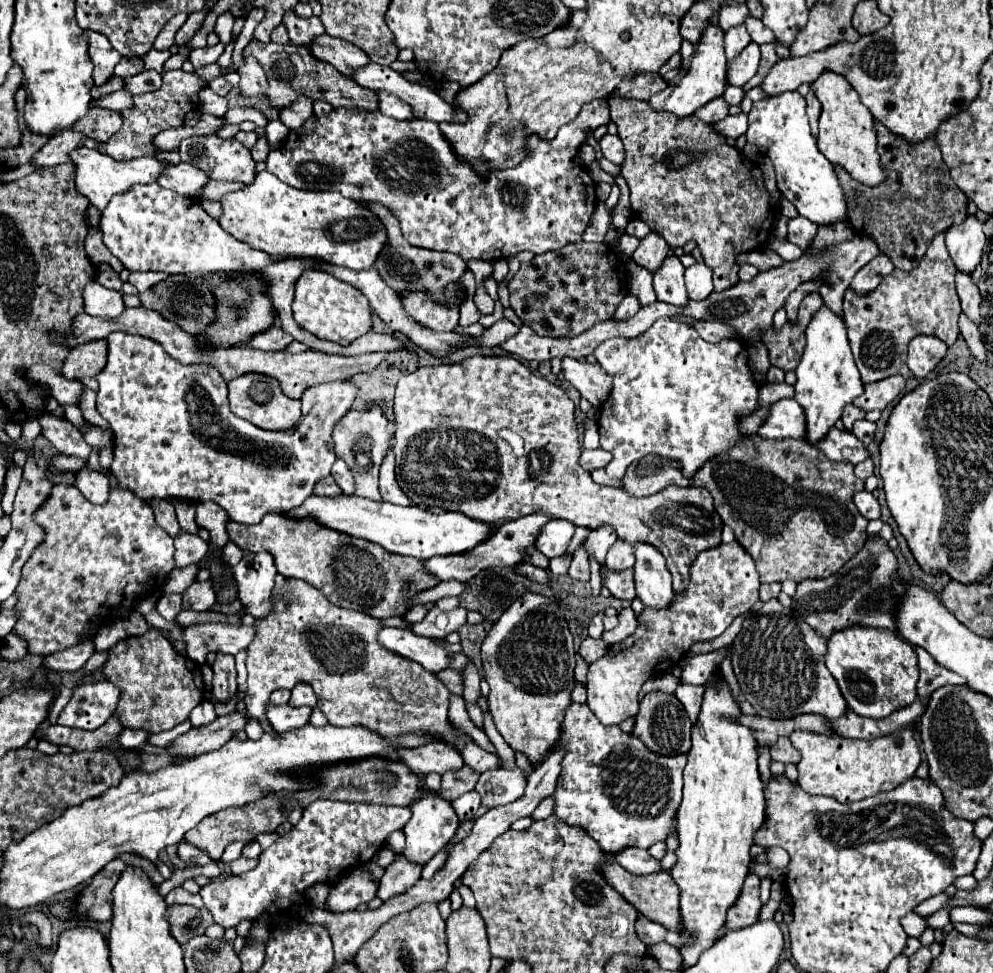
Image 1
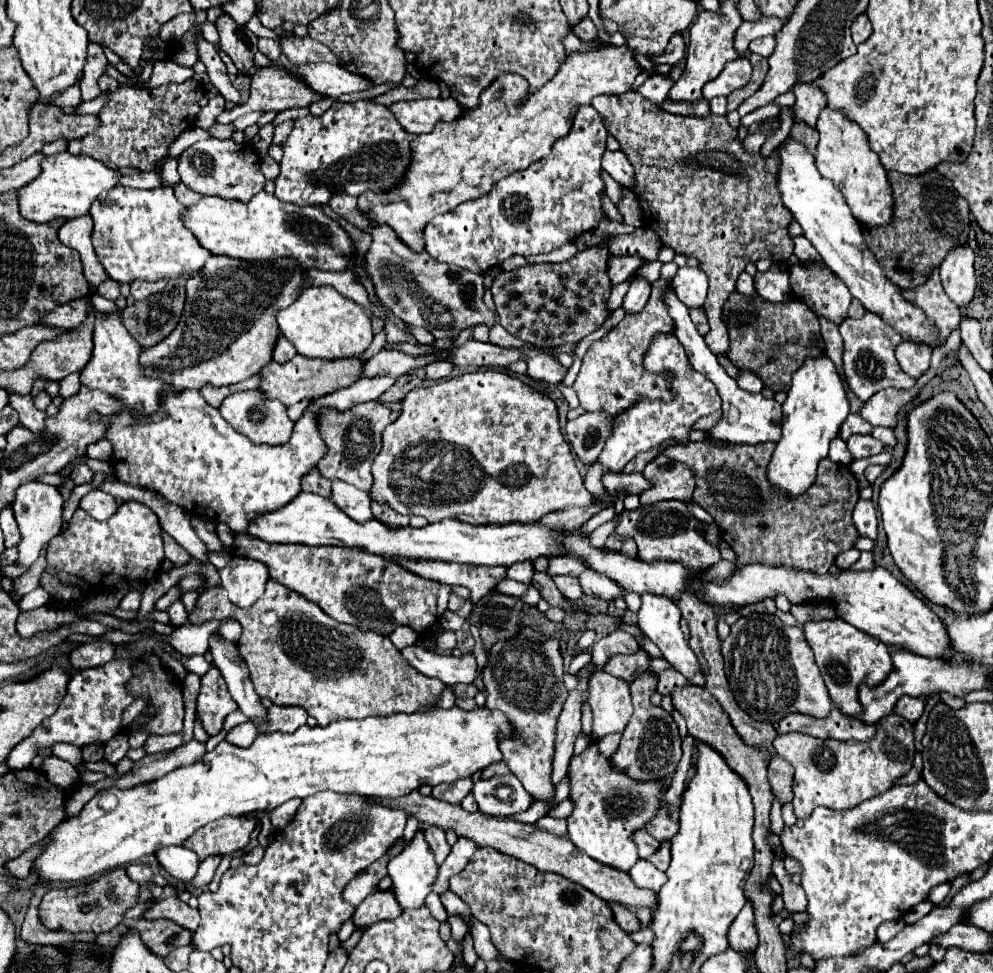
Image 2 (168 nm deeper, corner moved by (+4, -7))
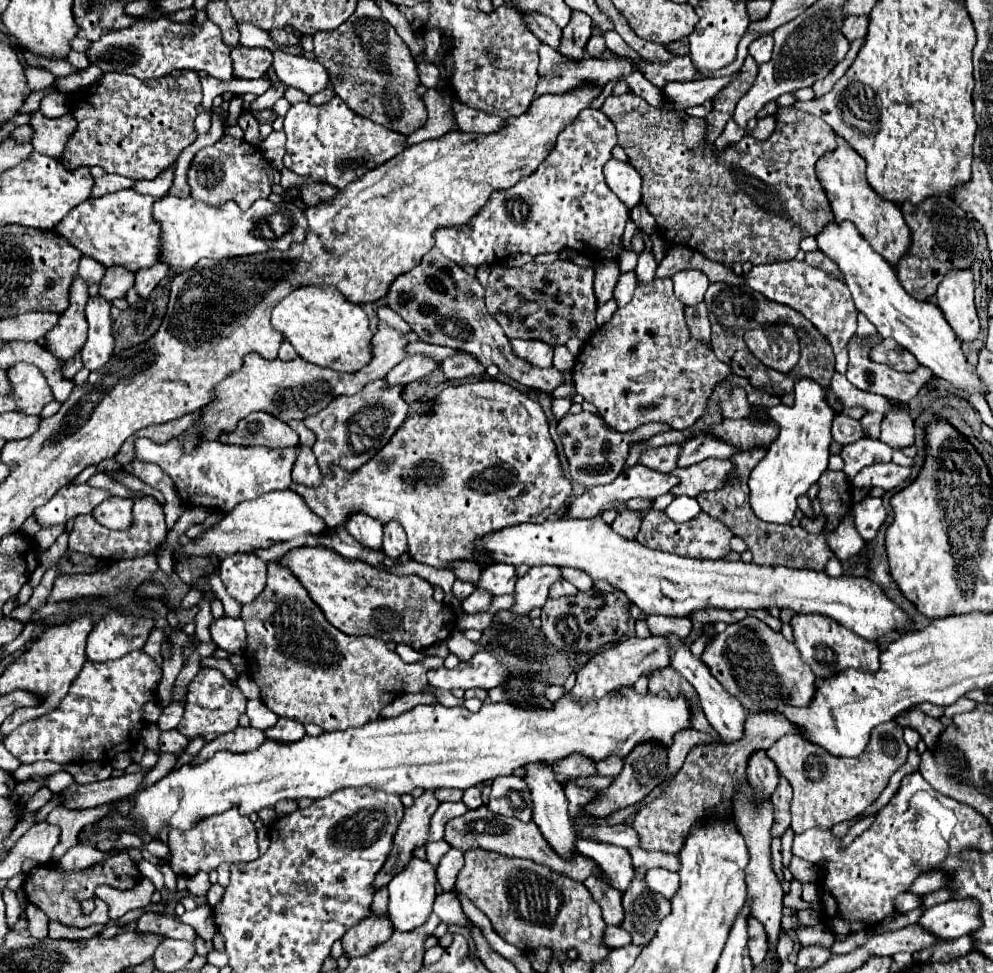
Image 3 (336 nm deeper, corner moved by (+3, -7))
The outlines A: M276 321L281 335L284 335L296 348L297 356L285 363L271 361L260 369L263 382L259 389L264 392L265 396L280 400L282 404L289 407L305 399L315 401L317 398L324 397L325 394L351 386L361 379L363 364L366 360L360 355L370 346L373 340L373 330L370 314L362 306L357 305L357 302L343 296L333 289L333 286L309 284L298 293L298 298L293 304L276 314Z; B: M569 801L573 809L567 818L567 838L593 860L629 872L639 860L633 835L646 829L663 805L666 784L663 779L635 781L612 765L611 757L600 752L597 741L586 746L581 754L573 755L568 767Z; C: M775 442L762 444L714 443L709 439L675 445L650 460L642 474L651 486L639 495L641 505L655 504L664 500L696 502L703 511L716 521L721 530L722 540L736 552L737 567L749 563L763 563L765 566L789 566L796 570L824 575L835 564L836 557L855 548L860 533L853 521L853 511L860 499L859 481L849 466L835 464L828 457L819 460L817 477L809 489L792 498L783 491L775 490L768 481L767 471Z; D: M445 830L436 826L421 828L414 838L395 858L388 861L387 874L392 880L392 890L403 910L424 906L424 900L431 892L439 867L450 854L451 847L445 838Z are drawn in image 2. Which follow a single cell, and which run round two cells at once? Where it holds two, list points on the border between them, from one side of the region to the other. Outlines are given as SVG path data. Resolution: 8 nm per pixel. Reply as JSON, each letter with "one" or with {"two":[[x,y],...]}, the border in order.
{"A":{"two":[[297,355],[330,359],[357,354],[359,356]]},"B":"one","C":{"two":[[663,452],[672,460],[685,464],[693,474],[695,481],[692,492],[693,500]]},"D":{"two":[[424,828],[425,840],[434,855],[435,863],[439,866]]}}

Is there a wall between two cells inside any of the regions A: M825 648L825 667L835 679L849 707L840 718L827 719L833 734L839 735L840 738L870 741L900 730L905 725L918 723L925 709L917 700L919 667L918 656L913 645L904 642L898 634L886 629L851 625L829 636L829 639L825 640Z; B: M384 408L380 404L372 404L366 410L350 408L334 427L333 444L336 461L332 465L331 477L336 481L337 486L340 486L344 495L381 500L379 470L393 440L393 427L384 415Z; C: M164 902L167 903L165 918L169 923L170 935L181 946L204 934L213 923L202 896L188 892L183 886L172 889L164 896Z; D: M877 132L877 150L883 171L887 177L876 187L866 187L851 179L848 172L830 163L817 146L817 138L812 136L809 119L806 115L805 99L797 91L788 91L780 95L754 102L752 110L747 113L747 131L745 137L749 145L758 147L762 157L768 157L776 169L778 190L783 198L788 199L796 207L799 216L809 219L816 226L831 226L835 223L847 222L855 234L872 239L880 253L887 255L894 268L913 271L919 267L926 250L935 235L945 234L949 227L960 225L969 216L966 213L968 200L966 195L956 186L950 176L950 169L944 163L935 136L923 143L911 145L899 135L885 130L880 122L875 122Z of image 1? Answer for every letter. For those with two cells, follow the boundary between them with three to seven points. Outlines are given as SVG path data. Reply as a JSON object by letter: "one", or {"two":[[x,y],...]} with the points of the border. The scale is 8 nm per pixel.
{"A":{"two":[[917,700],[877,719],[862,716],[849,707]]},"B":{"two":[[336,458],[340,458],[352,474],[356,488],[355,495]]},"C":{"two":[[167,906],[172,904],[189,904],[197,908],[204,907]]},"D":{"two":[[835,166],[834,172],[844,194],[848,222]]}}

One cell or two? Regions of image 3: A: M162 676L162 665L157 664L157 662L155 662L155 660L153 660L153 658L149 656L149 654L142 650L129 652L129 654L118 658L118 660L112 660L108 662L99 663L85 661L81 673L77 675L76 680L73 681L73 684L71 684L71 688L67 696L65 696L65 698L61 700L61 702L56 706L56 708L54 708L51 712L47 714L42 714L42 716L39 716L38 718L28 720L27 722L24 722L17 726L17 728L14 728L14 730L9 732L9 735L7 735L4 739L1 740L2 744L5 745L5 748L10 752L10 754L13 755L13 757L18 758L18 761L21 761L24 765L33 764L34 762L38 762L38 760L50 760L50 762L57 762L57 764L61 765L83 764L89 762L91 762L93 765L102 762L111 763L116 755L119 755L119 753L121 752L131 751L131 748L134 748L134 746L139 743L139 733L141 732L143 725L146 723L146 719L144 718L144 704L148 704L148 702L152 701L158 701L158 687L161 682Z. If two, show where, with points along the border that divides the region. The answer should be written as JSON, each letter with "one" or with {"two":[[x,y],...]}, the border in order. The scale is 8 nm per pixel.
{"A":"one"}

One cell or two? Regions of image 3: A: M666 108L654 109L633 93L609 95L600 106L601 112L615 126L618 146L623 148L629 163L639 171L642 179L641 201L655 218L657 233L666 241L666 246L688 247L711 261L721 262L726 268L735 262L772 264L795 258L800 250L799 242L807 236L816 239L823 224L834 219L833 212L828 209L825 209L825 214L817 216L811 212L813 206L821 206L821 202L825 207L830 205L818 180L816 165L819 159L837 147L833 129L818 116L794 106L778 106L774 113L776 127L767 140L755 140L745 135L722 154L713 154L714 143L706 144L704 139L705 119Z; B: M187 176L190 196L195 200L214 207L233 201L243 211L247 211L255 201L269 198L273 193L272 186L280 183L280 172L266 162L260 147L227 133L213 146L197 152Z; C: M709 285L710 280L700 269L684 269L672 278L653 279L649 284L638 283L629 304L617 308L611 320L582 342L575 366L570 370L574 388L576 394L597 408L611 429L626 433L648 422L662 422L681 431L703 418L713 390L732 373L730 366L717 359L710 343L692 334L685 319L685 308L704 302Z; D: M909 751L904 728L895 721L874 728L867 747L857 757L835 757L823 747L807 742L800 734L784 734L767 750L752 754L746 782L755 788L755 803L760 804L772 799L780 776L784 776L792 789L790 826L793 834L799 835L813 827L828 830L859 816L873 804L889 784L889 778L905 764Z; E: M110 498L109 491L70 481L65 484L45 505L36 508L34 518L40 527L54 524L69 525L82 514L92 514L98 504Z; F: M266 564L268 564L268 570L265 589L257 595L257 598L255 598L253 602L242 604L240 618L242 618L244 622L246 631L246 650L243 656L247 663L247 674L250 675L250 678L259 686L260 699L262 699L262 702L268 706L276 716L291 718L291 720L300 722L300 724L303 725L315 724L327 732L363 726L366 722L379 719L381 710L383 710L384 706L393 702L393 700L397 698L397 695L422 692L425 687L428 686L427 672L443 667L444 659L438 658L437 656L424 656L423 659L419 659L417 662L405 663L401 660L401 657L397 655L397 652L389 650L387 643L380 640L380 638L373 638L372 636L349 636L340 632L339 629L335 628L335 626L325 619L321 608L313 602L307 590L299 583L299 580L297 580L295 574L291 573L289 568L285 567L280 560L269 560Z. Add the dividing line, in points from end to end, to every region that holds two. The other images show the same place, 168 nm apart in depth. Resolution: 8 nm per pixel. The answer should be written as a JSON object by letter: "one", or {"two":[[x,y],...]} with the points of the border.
{"A":"one","B":"one","C":{"two":[[670,278],[674,294],[686,306]]},"D":{"two":[[765,751],[764,753],[773,762],[780,775]]},"E":"one","F":"one"}

